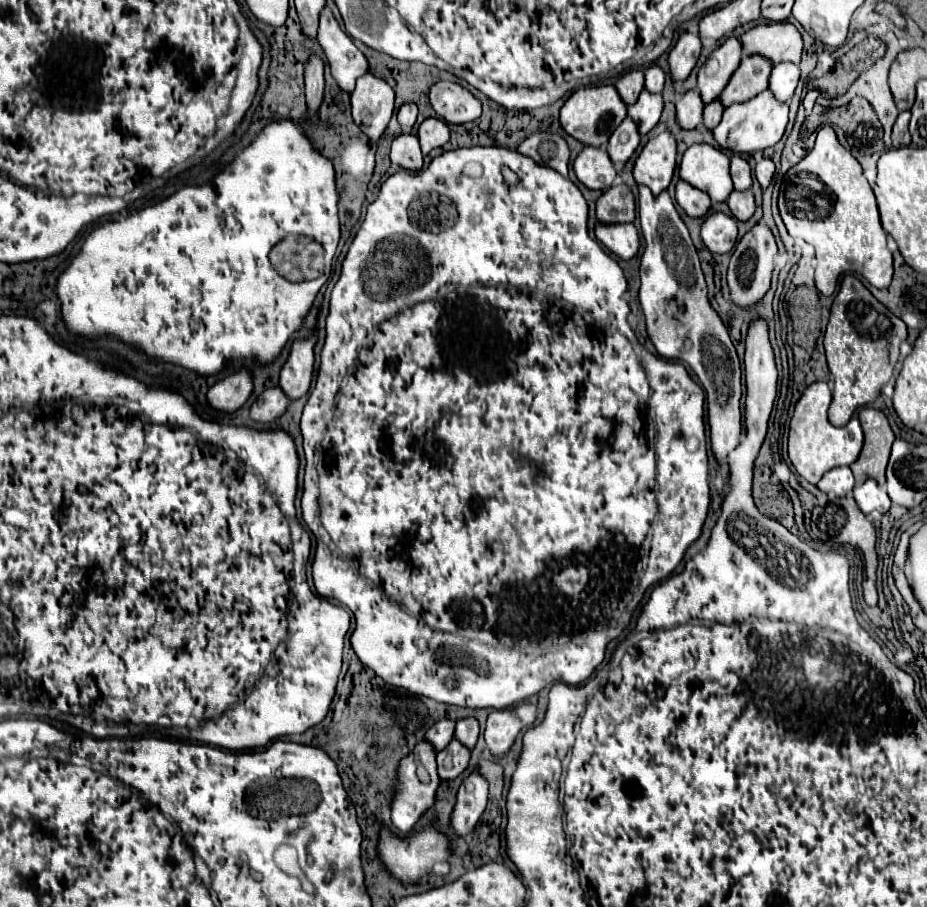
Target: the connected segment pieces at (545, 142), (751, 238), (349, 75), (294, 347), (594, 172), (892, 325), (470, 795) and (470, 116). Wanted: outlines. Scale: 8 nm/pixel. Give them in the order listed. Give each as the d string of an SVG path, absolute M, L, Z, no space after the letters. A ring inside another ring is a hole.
M537 132L537 134L529 136L527 140L523 140L517 146L517 150L521 154L533 158L535 162L549 166L549 168L555 168L559 174L567 176L571 150L569 150L563 136L551 134L551 132Z
M757 222L735 246L735 252L731 256L731 264L727 270L727 282L731 288L733 302L737 306L751 306L755 304L771 284L771 272L773 272L773 258L777 254L777 244L771 228L763 222Z
M325 6L323 16L319 16L317 38L329 60L331 74L337 80L337 84L347 92L353 92L355 80L363 76L369 66L361 50L353 44L351 36L341 30L329 6Z
M311 332L307 338L297 338L291 344L291 352L287 362L281 368L279 386L291 400L307 394L313 378L313 364L315 364L315 342L317 332Z
M585 146L581 150L581 154L577 156L577 160L573 164L573 170L575 170L577 178L587 188L593 188L593 190L607 190L617 176L615 164L607 156L607 150L591 148L591 146Z
M845 276L839 294L833 300L829 324L825 330L827 364L835 382L833 402L829 408L831 424L847 424L859 406L875 402L881 388L893 374L893 368L899 360L899 344L905 338L907 326L903 320L889 312L859 278Z
M471 772L457 792L457 804L451 814L451 824L459 836L467 836L471 832L471 828L485 812L487 800L489 800L487 778L479 772Z
M437 82L429 92L429 102L433 110L445 122L465 124L481 116L481 100L475 98L467 88L455 82Z

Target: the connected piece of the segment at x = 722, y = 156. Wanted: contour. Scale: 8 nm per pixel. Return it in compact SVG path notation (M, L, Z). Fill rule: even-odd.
M707 142L687 148L679 174L691 186L707 192L713 202L725 202L733 190L729 174L729 154Z

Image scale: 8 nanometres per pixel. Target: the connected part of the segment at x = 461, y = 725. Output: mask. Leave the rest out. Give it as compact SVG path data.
M467 716L467 718L457 720L455 738L457 738L459 742L463 742L467 748L473 748L475 742L477 742L477 738L479 738L479 722L477 722L477 718Z

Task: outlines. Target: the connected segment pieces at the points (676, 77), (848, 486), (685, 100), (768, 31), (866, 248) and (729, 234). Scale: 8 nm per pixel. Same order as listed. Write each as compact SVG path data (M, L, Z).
M681 32L677 44L669 52L669 68L673 82L681 82L695 68L701 54L701 36L697 32Z
M841 466L841 468L833 468L829 470L817 484L819 490L823 492L831 492L835 496L845 496L853 490L853 484L855 484L855 478L851 474L851 468L849 466Z
M687 90L685 96L679 98L677 106L677 122L681 128L695 128L703 122L703 98L699 90Z
M789 20L753 26L741 36L741 42L749 54L771 58L773 64L799 64L803 56L803 36Z
M829 124L819 128L813 150L785 174L779 192L779 212L787 226L787 232L793 238L803 238L805 242L813 244L817 256L815 284L823 296L831 296L835 292L835 282L841 274L861 274L875 288L887 288L891 284L893 256L887 248L887 232L883 230L879 220L875 194L867 178L863 176L861 164L847 148L841 146L835 136L835 130Z
M713 212L701 226L705 246L715 254L729 252L737 242L737 222L731 214Z

